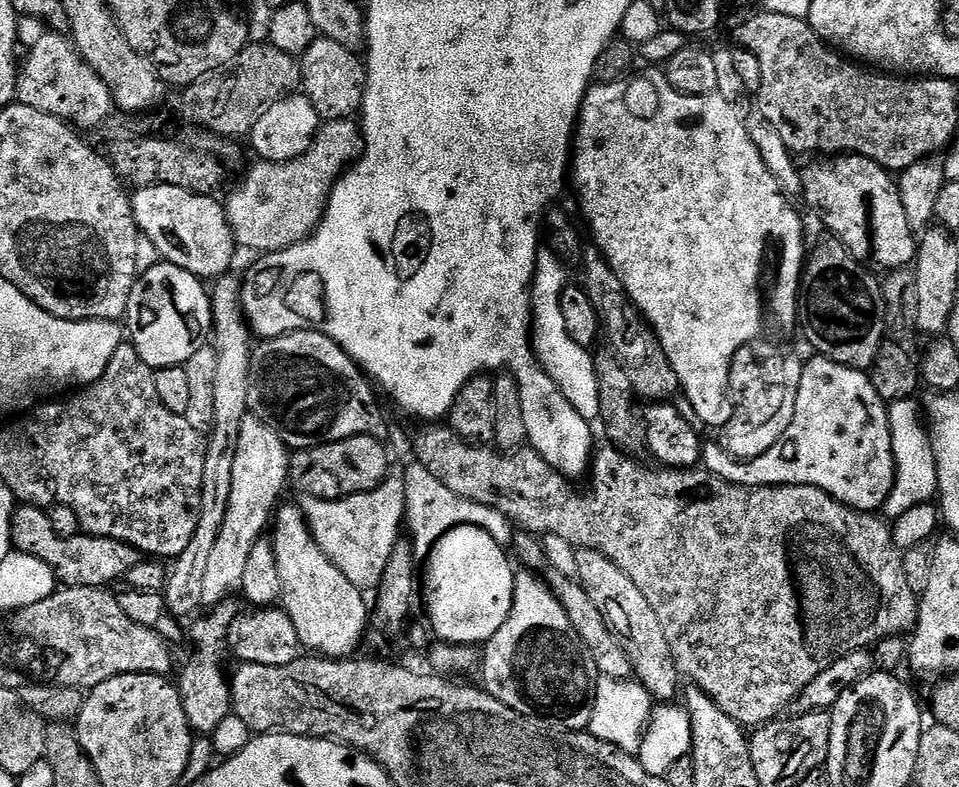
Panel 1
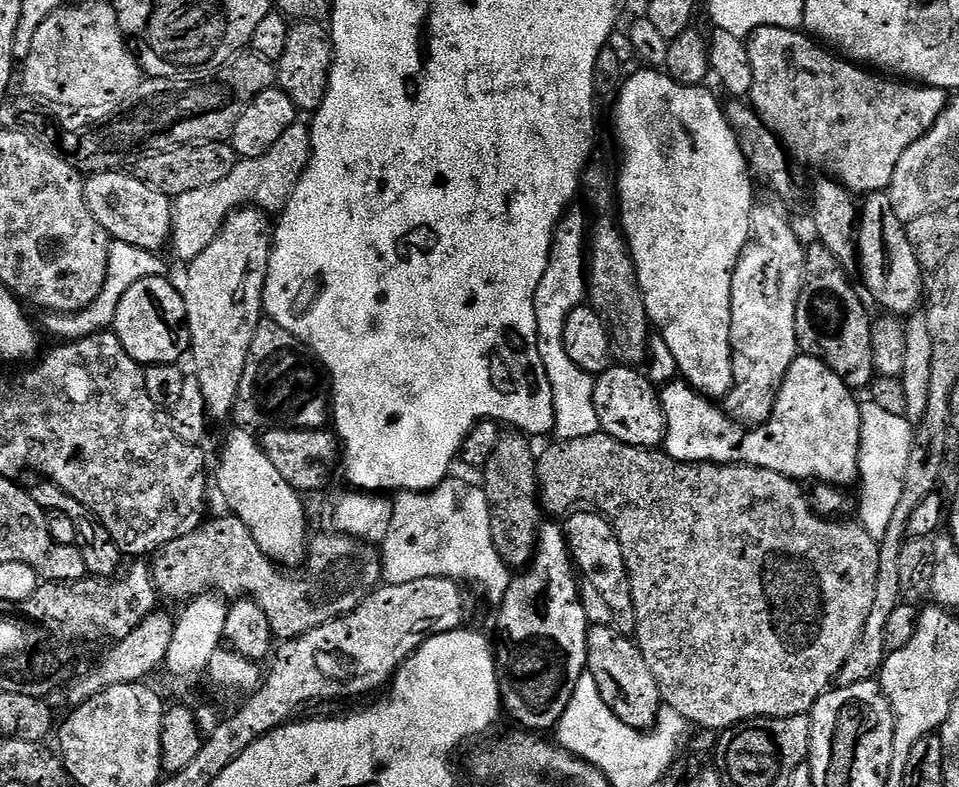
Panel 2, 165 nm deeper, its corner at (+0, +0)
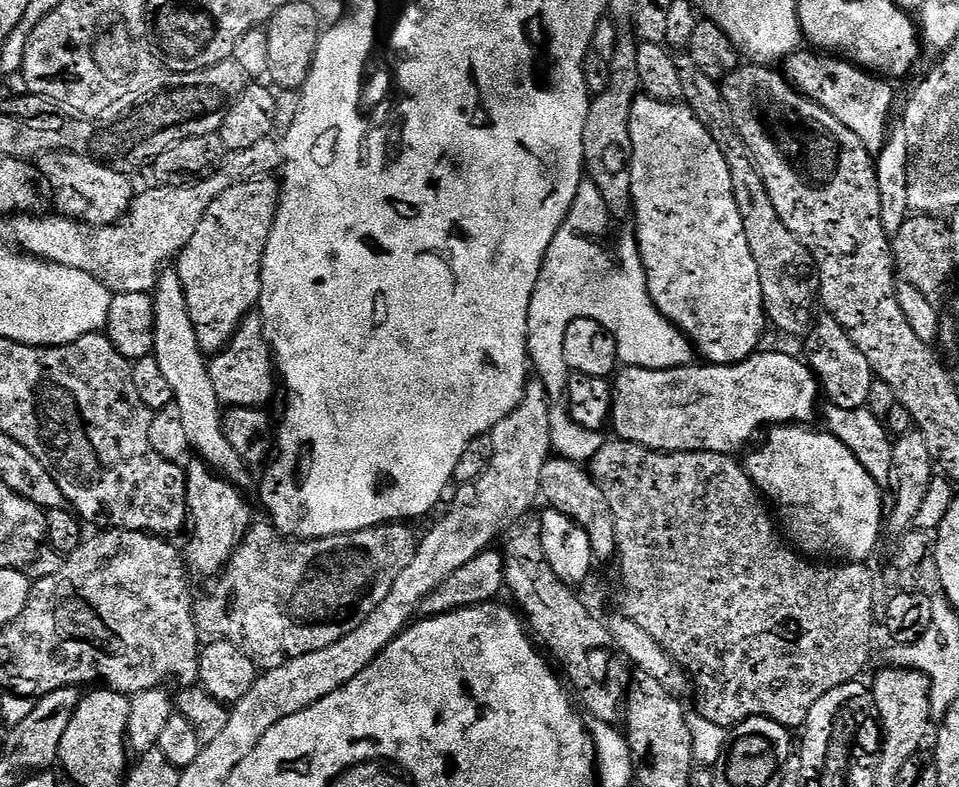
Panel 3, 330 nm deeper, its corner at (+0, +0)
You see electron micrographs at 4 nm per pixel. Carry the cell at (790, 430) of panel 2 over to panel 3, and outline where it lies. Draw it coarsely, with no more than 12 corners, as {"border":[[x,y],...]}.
{"border":[[803,359],[624,366],[617,437],[655,452],[736,451],[804,426]]}

